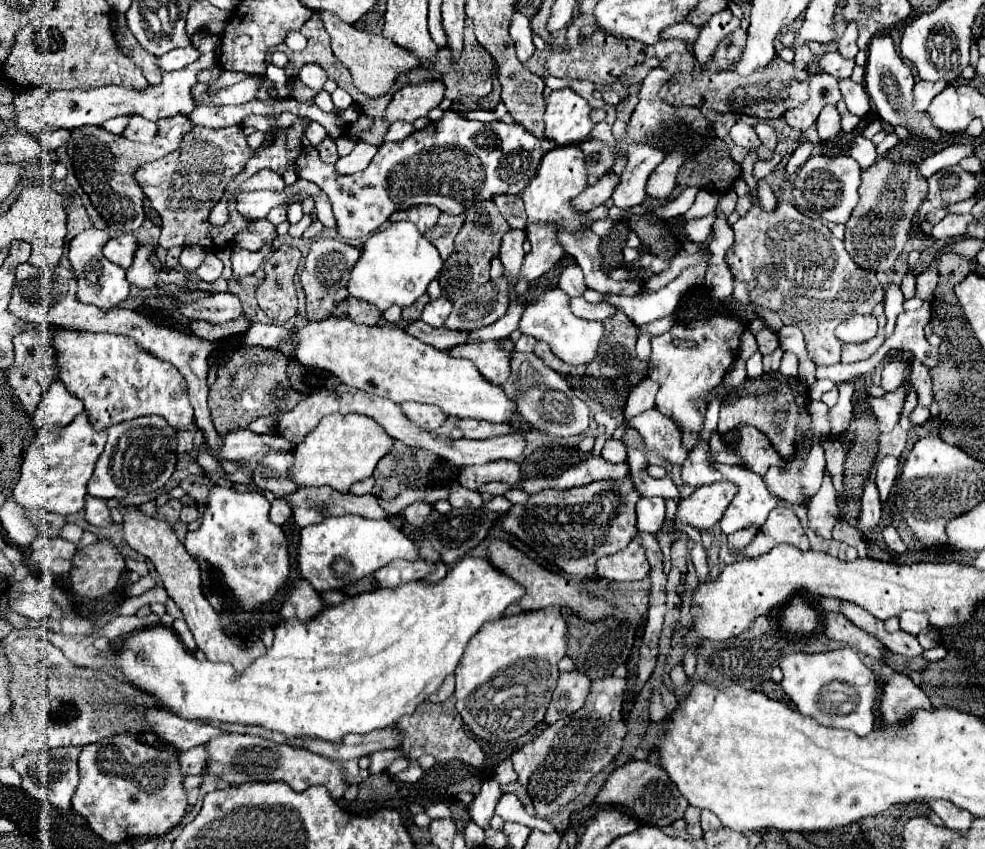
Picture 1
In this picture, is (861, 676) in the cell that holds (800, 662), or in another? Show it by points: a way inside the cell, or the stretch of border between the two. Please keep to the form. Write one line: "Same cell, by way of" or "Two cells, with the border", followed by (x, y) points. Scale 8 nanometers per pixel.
Same cell, by way of (831, 671)

